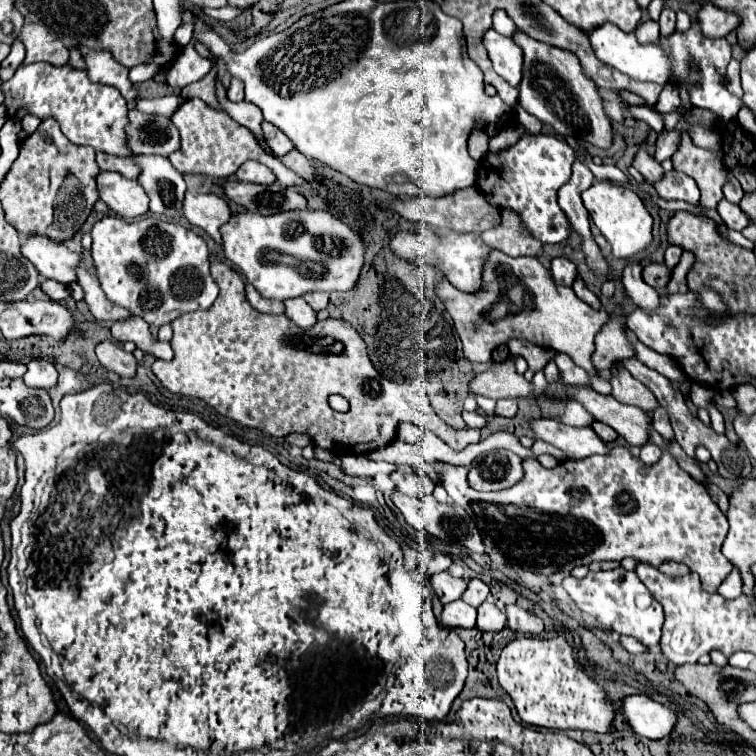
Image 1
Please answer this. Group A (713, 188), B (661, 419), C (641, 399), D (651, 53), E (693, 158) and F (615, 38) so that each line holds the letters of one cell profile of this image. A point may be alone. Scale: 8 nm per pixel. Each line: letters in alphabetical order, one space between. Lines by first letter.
A E
B
C
D F

